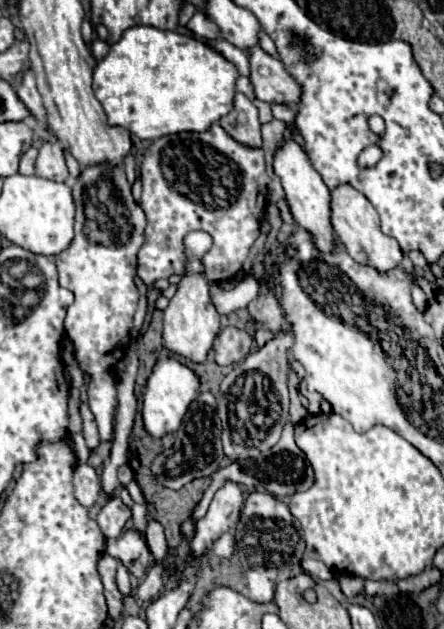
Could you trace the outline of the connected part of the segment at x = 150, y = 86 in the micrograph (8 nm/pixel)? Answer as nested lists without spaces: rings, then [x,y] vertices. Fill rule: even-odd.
[[[134,26],[126,30],[120,42],[112,44],[108,56],[96,64],[92,86],[110,124],[124,126],[142,140],[154,140],[166,134],[208,130],[232,110],[238,76],[238,68],[230,60],[194,36],[158,30],[154,26]]]

